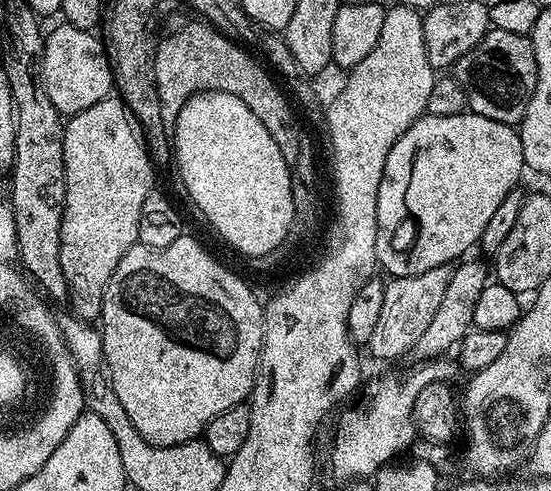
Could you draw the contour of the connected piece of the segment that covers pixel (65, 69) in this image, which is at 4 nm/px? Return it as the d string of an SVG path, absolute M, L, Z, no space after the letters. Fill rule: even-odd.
M58 22L54 29L45 33L46 45L42 59L42 85L56 110L66 118L74 116L88 106L105 100L114 88L114 72L106 57L106 45L94 37L93 31L85 32L76 26Z

